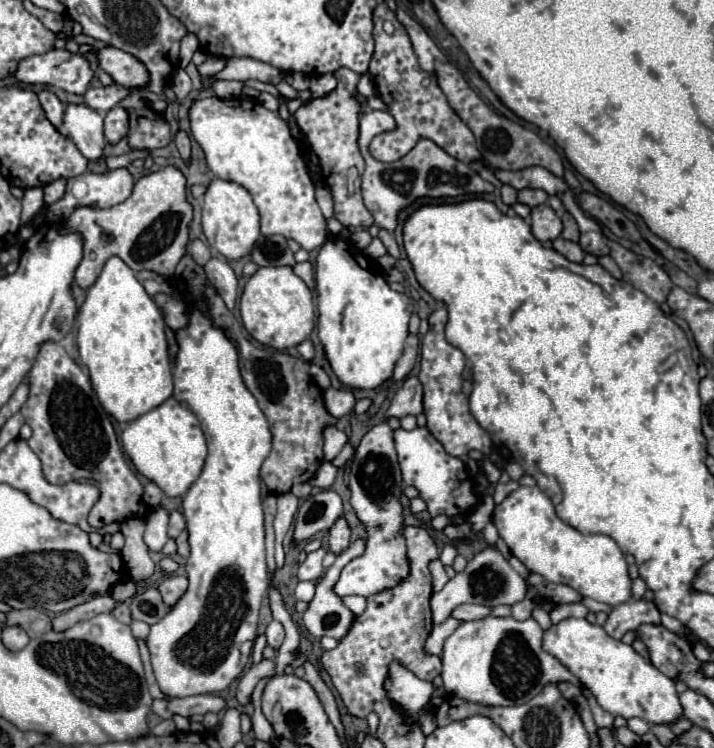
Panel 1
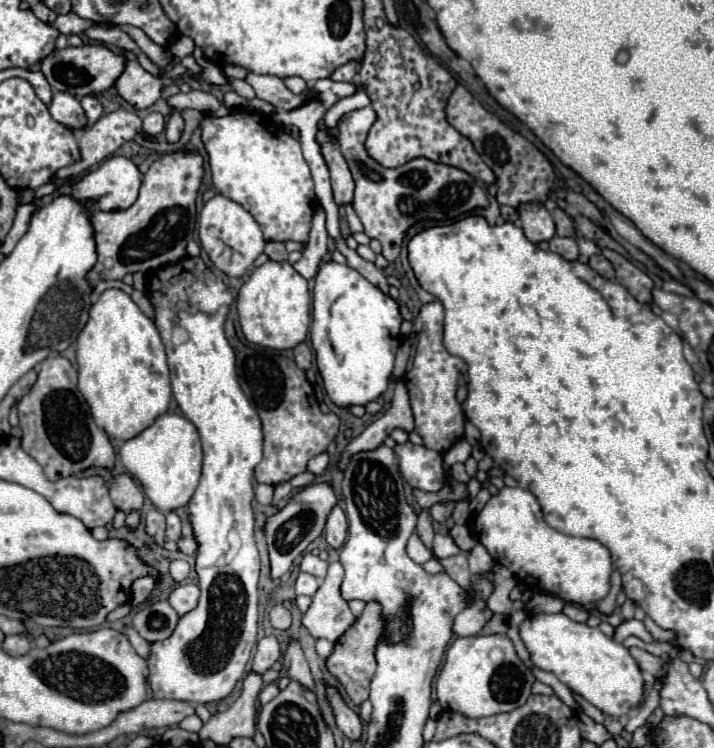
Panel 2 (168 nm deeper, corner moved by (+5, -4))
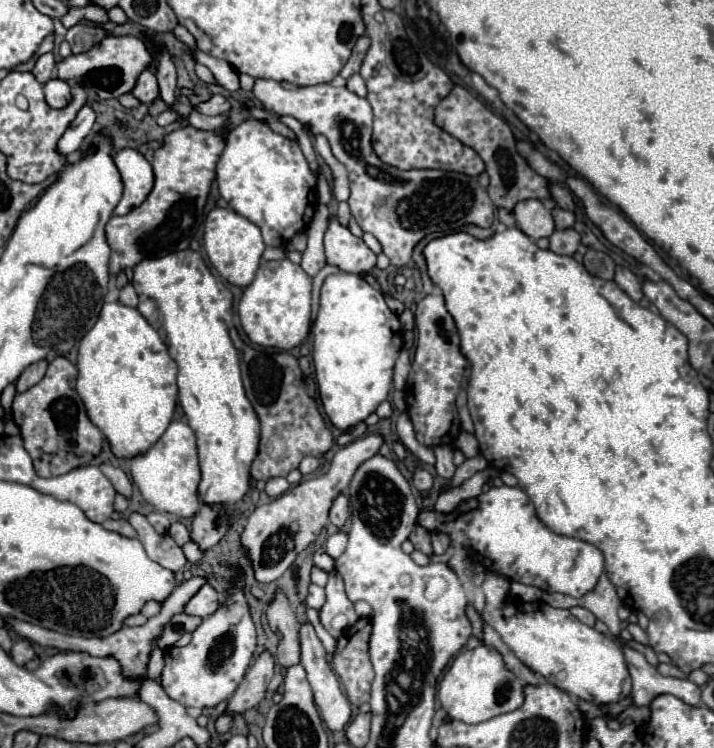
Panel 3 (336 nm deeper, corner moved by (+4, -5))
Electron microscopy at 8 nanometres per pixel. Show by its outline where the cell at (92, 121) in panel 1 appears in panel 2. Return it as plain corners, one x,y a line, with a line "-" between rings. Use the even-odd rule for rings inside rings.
56,91
52,95
52,101
50,101
48,109
50,109
50,115
58,123
68,125
70,129
82,129
82,127
86,127
86,117
84,117
80,99
74,97
68,91

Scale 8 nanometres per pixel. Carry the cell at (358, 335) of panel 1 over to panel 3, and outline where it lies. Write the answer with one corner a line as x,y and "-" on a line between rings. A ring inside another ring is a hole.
339,272
325,278
321,286
317,320
313,324
313,364
323,408
337,428
347,430
363,422
387,398
393,380
393,364
401,346
403,340
399,318
387,308
381,292
371,288
359,274

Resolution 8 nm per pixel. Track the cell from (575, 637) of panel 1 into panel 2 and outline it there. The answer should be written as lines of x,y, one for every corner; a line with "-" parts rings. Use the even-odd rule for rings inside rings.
530,613
518,627
518,633
536,667
554,673
576,695
590,701
604,715
620,717
644,701
644,677
630,651
606,637
598,627
576,623
564,613

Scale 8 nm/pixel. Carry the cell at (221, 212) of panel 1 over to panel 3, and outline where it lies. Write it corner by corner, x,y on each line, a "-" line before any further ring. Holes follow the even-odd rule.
213,208
205,220
203,248
210,265
229,284
249,286
259,268
265,244
261,230
251,220
231,208

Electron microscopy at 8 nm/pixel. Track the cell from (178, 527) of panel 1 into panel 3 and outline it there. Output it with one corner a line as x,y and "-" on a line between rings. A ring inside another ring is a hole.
179,520
171,524
171,528
169,528
169,536
171,536
179,546
183,546
185,542
189,542
189,530
187,530

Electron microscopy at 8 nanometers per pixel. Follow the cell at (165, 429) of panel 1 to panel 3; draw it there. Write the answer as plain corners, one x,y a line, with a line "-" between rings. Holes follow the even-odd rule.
173,420
149,450
131,458
131,476
145,502
149,502
157,512
167,512
179,518
193,516
199,508
197,486
201,480
193,430
185,422

